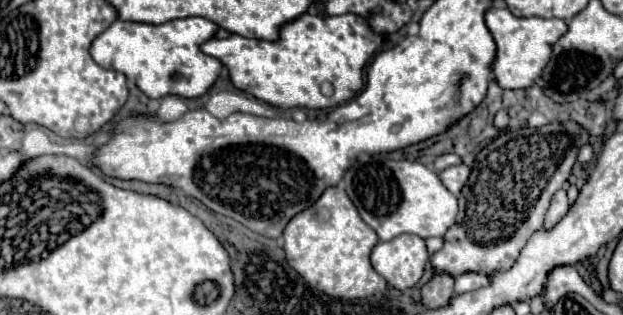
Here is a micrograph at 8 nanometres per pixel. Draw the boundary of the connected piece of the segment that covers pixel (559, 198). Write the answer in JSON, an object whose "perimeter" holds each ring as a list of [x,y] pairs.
{"perimeter":[[[559,189],[559,191],[553,195],[553,201],[551,201],[551,205],[549,205],[547,219],[545,219],[545,229],[553,227],[553,225],[555,225],[567,211],[569,211],[567,191],[565,191],[565,189]]]}

